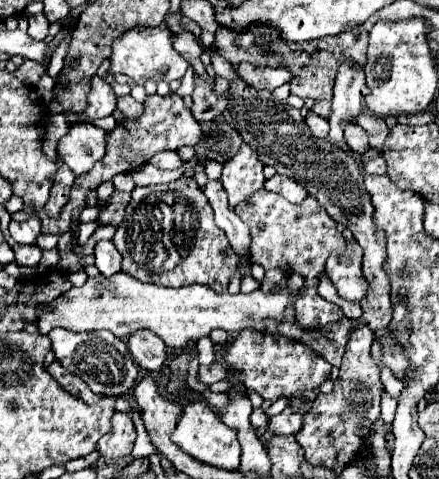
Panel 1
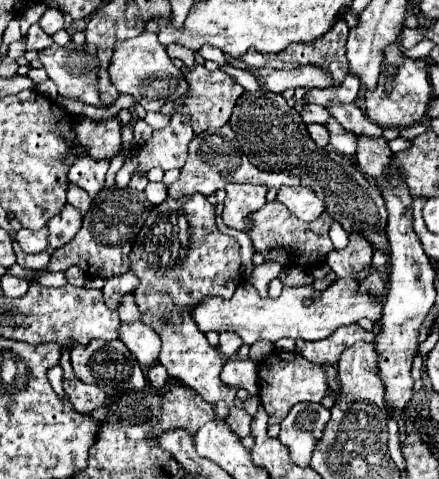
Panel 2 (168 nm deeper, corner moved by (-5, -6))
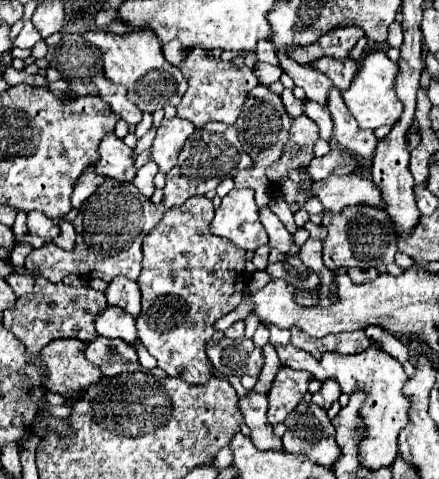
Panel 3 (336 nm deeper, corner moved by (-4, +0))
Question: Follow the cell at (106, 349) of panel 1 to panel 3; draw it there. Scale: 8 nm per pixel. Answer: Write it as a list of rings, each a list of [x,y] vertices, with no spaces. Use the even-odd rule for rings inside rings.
[[[95,338],[85,348],[85,358],[101,368],[103,376],[141,370],[135,346],[119,338]]]

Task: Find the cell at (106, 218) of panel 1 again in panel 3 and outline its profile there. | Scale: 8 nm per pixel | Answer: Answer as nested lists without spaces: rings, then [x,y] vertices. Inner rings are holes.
[[[105,180],[103,186],[87,200],[77,212],[73,226],[77,230],[77,244],[73,252],[59,250],[55,244],[45,244],[41,250],[33,250],[27,258],[27,268],[39,268],[41,274],[59,282],[67,274],[89,274],[91,278],[101,278],[107,284],[115,276],[127,276],[129,280],[137,280],[141,272],[141,244],[143,238],[155,228],[165,212],[163,204],[153,204],[145,196],[137,192],[133,184],[119,186],[119,182]]]

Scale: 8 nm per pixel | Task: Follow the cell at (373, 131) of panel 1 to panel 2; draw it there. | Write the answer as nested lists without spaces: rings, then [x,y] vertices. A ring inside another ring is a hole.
[[[330,104],[328,110],[346,130],[354,132],[356,136],[368,138],[382,136],[382,128],[378,124],[372,124],[372,120],[368,120],[368,116],[358,104]]]

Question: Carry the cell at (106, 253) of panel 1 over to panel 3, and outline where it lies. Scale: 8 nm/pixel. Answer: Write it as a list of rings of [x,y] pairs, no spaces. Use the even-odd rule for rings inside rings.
[[[115,278],[115,282],[111,282],[107,286],[105,296],[107,296],[107,304],[123,308],[133,318],[139,316],[139,312],[141,312],[141,294],[139,294],[137,282],[131,282],[129,278]]]

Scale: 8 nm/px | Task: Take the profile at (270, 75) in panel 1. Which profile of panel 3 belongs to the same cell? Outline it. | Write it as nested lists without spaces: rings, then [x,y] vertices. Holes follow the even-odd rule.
[[[321,58],[319,62],[313,62],[313,68],[321,70],[327,78],[331,78],[333,86],[343,92],[343,90],[347,90],[347,86],[351,86],[351,80],[355,78],[357,62],[351,58],[345,58],[345,60]]]

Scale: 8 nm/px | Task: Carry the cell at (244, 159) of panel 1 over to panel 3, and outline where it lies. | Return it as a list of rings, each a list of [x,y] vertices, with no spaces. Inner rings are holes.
[[[233,188],[215,210],[209,230],[241,250],[255,252],[259,246],[267,244],[267,232],[259,220],[259,208],[255,204],[253,190]]]

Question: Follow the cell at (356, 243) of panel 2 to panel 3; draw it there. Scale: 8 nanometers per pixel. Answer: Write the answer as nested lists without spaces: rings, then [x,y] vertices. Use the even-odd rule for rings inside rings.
[[[347,206],[339,214],[325,214],[321,224],[327,228],[327,238],[323,240],[323,262],[329,270],[351,266],[363,268],[365,260],[361,260],[359,254],[387,254],[387,264],[391,264],[397,254],[397,232],[393,220],[383,208]]]

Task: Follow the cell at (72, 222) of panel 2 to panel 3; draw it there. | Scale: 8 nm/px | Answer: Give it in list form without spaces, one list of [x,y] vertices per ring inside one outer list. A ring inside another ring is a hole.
[[[59,222],[59,228],[61,228],[61,234],[57,238],[53,238],[53,244],[63,248],[63,250],[73,250],[75,246],[75,228],[71,226],[71,222]]]

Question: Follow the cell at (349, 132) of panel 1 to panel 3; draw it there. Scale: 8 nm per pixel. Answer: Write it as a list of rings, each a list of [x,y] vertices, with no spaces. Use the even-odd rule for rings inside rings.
[[[305,98],[305,106],[303,106],[303,114],[307,118],[311,118],[317,126],[319,126],[319,136],[327,142],[333,142],[331,138],[331,116],[327,114],[327,106],[321,106],[317,102],[311,102]]]

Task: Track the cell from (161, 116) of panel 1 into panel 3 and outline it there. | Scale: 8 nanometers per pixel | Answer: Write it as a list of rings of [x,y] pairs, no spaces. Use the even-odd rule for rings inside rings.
[[[179,116],[165,118],[161,126],[157,128],[157,136],[153,140],[153,160],[159,166],[159,172],[169,172],[179,156],[179,150],[183,148],[185,140],[193,134],[195,126]]]

